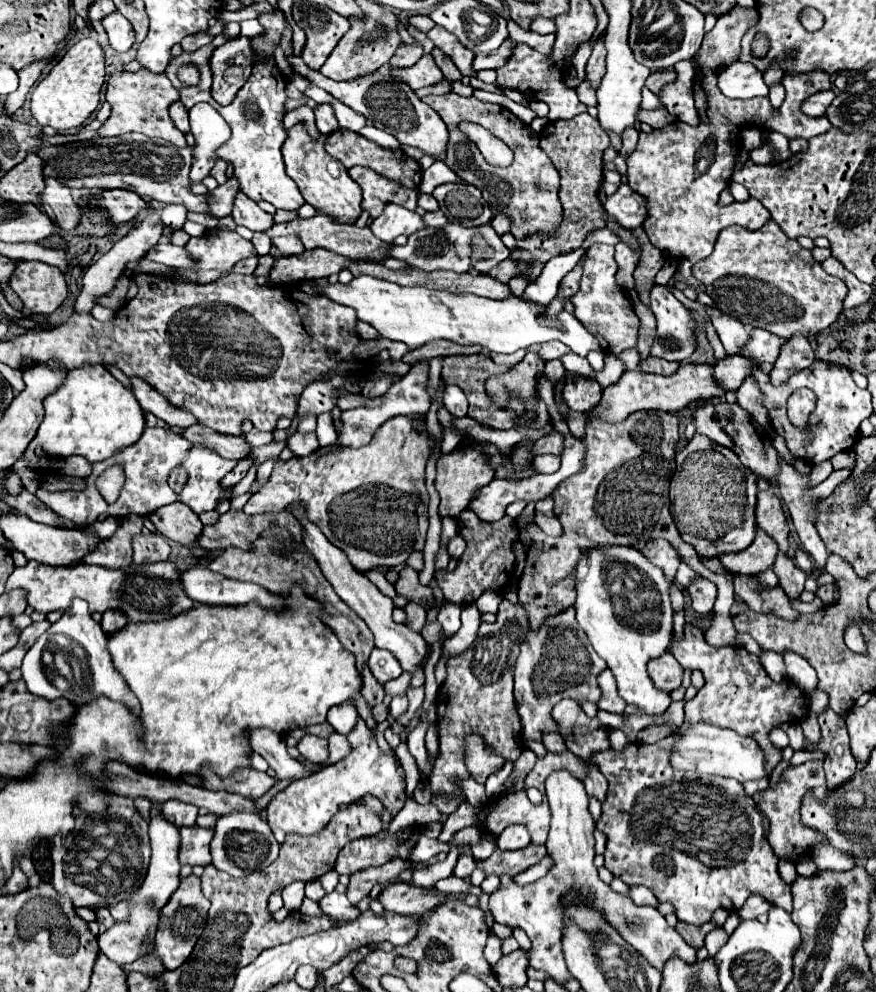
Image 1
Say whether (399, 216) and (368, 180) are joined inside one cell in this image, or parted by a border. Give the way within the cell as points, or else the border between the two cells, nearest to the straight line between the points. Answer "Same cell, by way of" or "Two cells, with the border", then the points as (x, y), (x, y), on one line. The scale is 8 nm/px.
Two cells, with the border (374, 220), (379, 215), (382, 215), (385, 207), (390, 204), (415, 210)

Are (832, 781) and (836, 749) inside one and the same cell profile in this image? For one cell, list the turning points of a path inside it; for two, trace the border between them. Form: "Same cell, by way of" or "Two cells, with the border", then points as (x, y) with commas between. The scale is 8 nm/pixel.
Same cell, by way of (837, 779)

